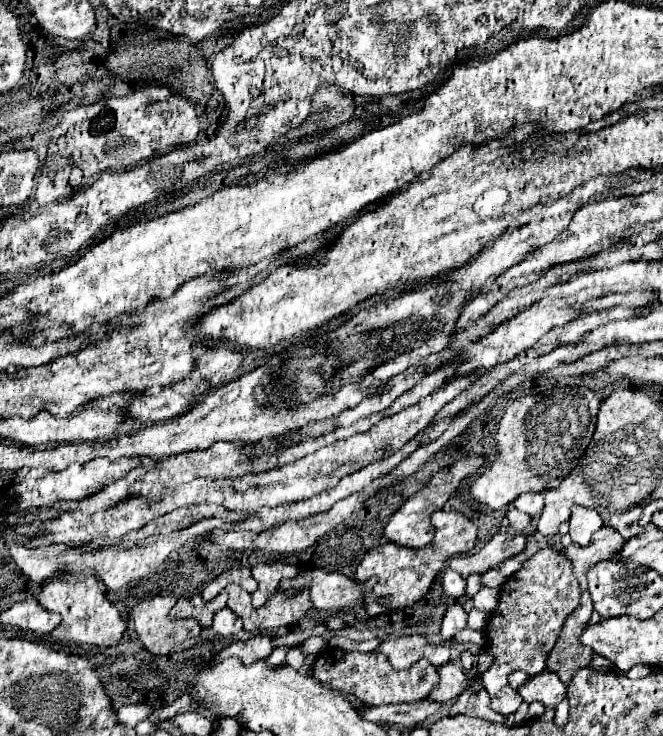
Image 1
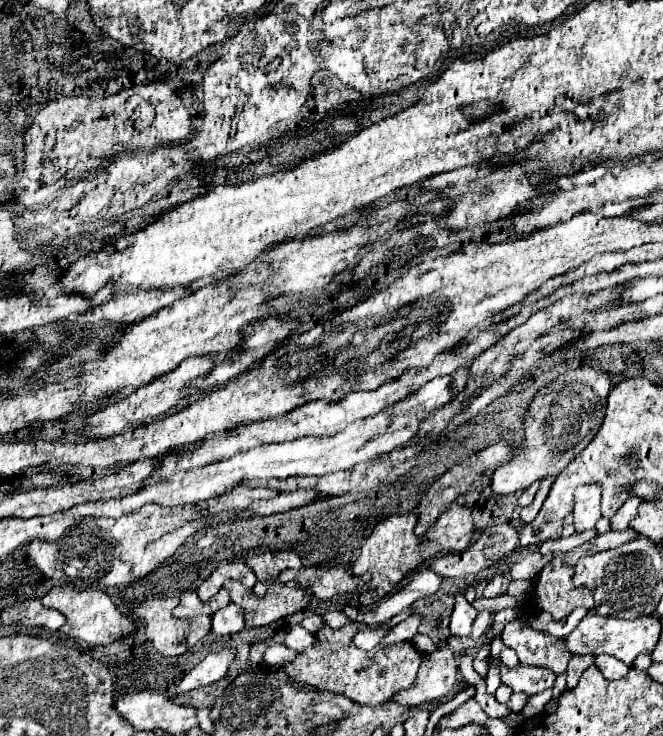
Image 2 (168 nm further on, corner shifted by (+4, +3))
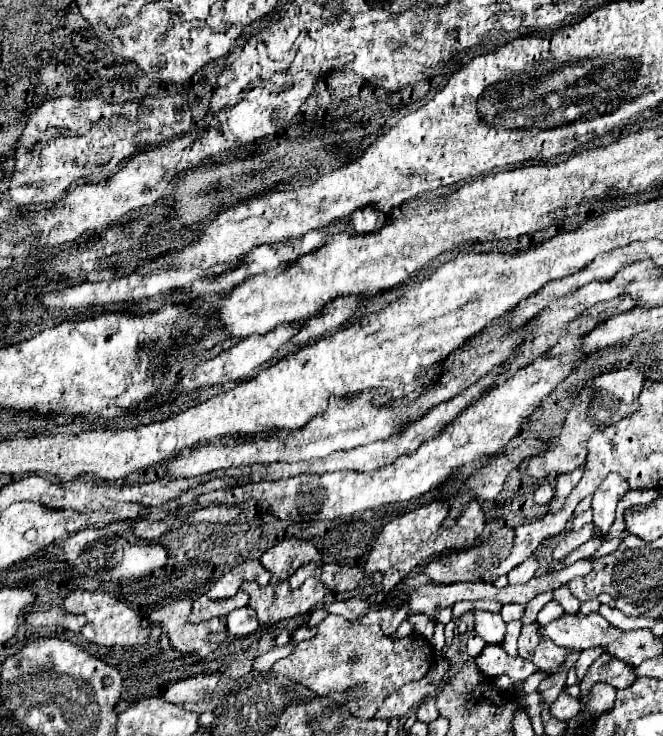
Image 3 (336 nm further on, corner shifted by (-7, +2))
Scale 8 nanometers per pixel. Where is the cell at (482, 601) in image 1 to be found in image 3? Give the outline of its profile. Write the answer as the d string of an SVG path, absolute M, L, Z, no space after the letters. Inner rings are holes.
M531 556L529 560L525 560L521 566L513 568L513 570L507 574L509 584L525 584L525 582L529 582L529 580L535 576L537 568L539 568L539 562L537 562L535 556Z

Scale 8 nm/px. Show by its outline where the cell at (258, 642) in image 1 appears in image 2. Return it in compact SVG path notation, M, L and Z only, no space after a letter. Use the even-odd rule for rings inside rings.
M226 647L218 653L210 653L206 655L178 685L176 693L186 693L210 683L216 683L218 679L222 679L228 671L228 667L234 663L236 659L236 649L234 647Z

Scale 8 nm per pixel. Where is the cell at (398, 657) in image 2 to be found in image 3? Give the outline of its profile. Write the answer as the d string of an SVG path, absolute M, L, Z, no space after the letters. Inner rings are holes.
M329 614L317 628L317 634L311 640L299 642L295 652L289 658L279 660L273 666L273 672L287 676L299 684L303 684L305 688L309 688L311 692L315 692L317 696L329 696L333 702L343 704L349 708L349 712L357 718L373 718L375 712L379 710L379 706L383 704L383 700L399 690L401 686L421 680L427 670L431 668L431 664L435 662L433 656L433 648L431 644L419 636L419 634L411 634L399 640L393 640L389 636L385 636L379 628L379 624L361 624L361 622L349 622L343 620L341 616L333 616Z

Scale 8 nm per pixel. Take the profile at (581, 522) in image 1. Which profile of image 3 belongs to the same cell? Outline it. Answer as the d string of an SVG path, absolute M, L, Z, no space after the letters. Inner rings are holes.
M609 474L593 494L593 524L607 532L615 520L617 502L629 492L627 480L619 474Z

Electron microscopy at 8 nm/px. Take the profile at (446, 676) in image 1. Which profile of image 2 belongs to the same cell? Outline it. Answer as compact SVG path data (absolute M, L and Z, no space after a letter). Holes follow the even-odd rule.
M440 649L432 655L426 655L416 683L412 683L410 689L400 691L394 695L394 701L406 705L406 707L418 707L422 703L438 703L446 699L456 683L456 659L450 649Z

